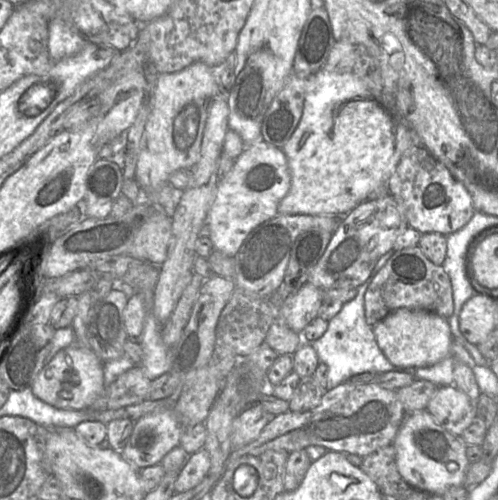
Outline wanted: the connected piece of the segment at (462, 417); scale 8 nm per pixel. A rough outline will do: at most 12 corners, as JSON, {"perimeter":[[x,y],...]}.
{"perimeter":[[455,385],[438,386],[426,409],[457,436],[476,420]]}

